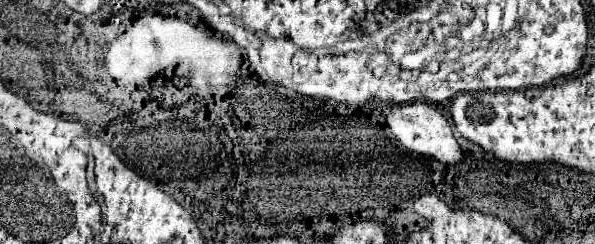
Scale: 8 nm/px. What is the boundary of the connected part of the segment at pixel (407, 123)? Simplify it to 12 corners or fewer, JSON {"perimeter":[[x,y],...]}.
{"perimeter":[[424,101],[392,107],[386,123],[408,151],[464,161],[448,119]]}

